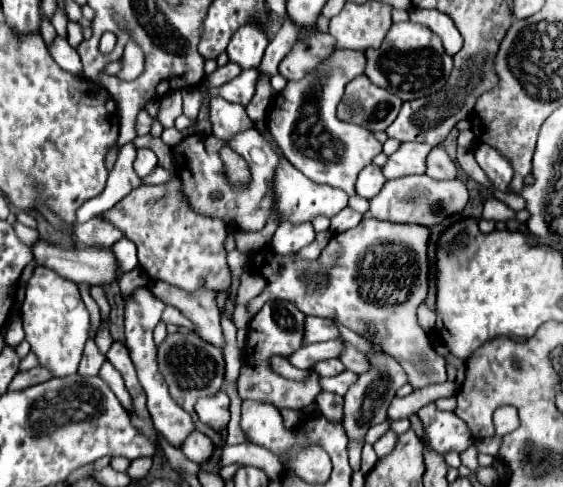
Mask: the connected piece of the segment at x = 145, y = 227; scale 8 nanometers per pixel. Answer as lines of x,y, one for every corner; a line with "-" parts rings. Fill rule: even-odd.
177,175
161,185
141,185
133,189
109,209
109,213
103,213
103,219
119,227
123,235
137,245
139,267
149,279
169,283
189,293
197,289
229,289
231,271
225,251
227,225
217,217
197,213
189,205
189,197

